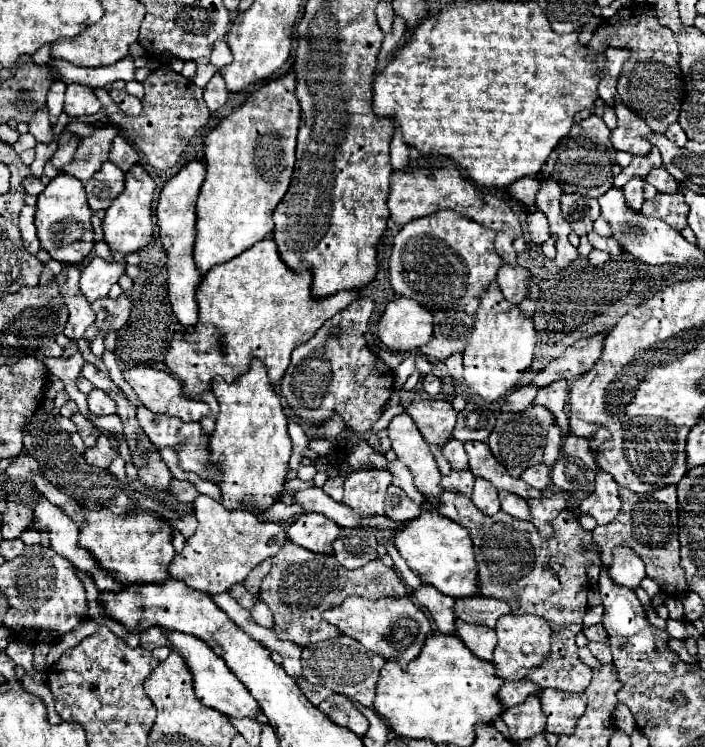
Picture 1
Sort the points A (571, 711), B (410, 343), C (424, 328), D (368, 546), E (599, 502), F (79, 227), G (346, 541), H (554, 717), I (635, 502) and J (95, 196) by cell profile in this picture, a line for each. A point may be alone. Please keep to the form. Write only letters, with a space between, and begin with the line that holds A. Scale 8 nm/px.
A H
B C
D G
E
F
I
J

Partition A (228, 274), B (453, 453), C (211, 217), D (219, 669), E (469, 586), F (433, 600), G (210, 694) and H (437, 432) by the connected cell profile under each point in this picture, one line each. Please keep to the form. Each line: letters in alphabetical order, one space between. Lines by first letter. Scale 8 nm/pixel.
A
B
C
D G
E
F
H

